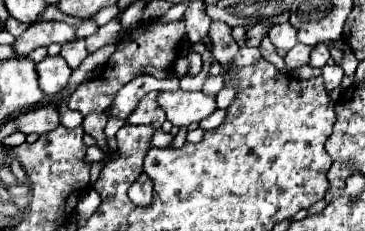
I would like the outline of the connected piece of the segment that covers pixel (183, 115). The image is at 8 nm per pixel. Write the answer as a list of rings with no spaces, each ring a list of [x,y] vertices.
[[[164,92],[158,94],[158,104],[174,126],[188,126],[192,122],[200,122],[214,110],[218,110],[216,98],[204,92]]]

